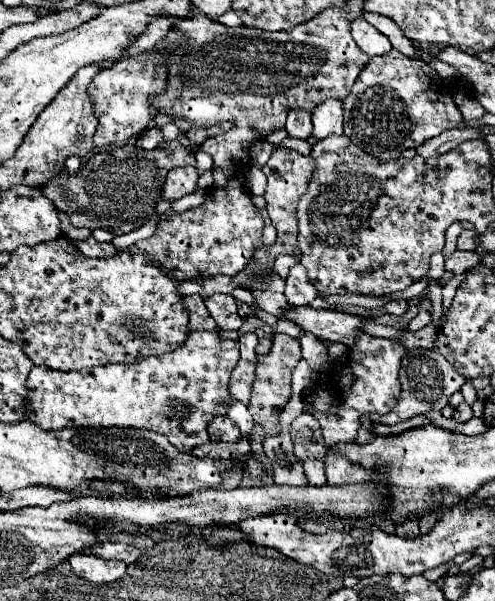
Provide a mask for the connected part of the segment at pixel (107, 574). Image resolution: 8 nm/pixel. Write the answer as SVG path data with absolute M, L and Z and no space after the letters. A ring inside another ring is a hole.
M75 553L69 557L69 563L75 575L97 585L121 579L127 569L127 565L119 559L101 559L91 553Z

